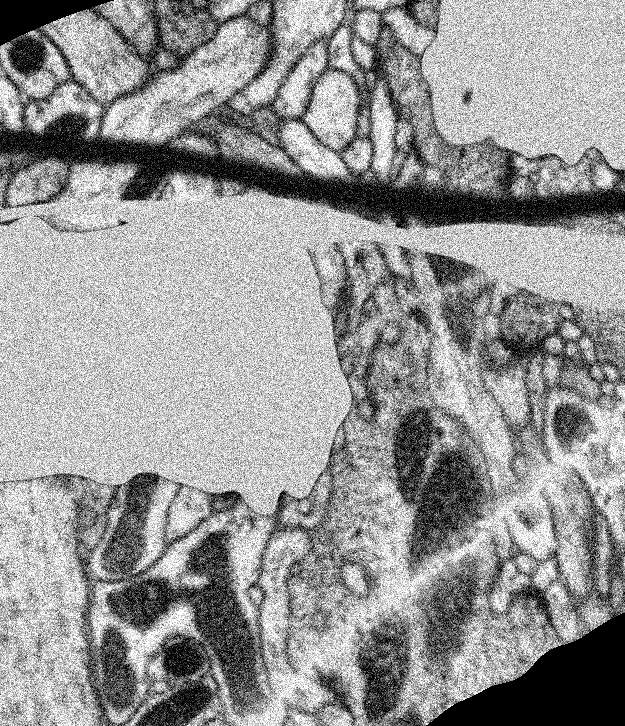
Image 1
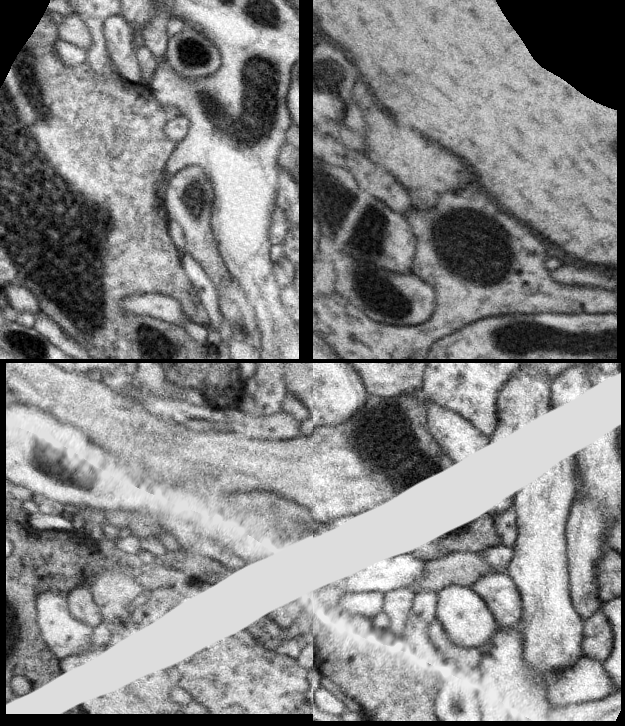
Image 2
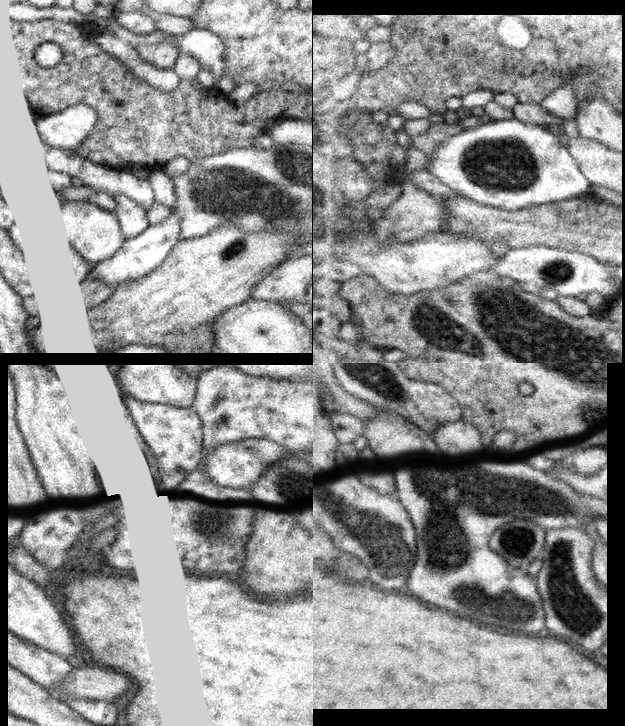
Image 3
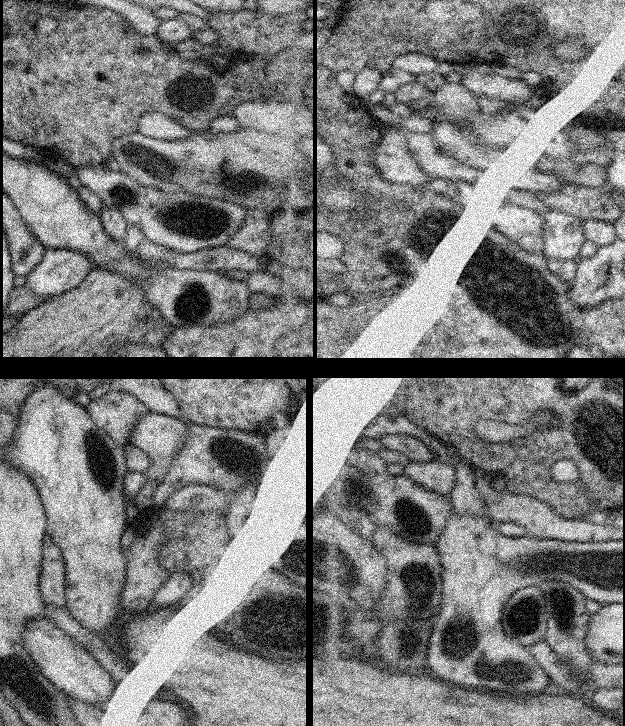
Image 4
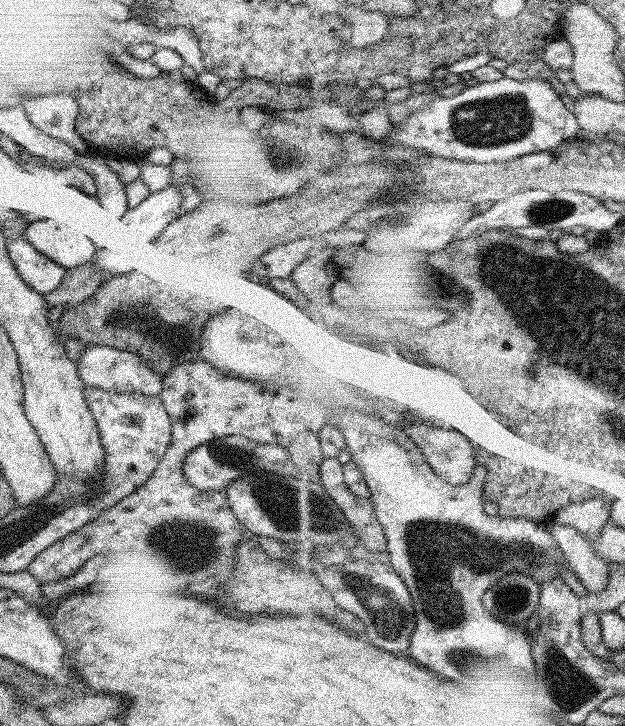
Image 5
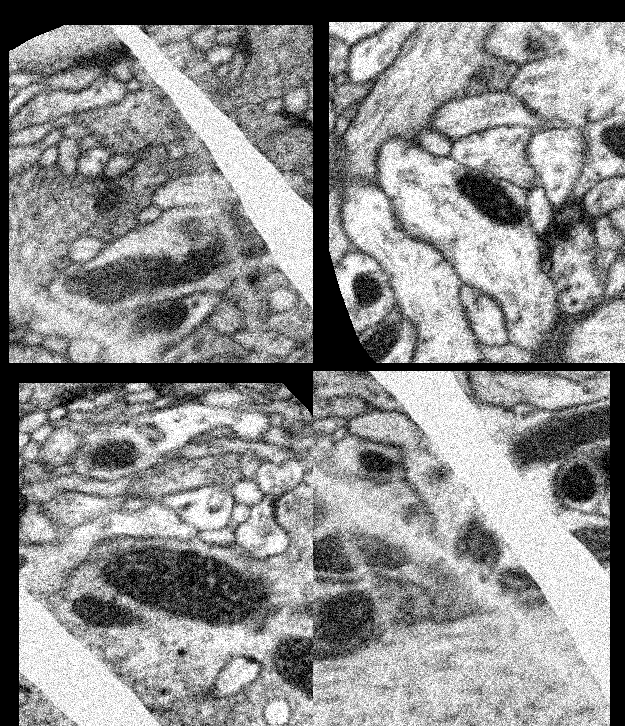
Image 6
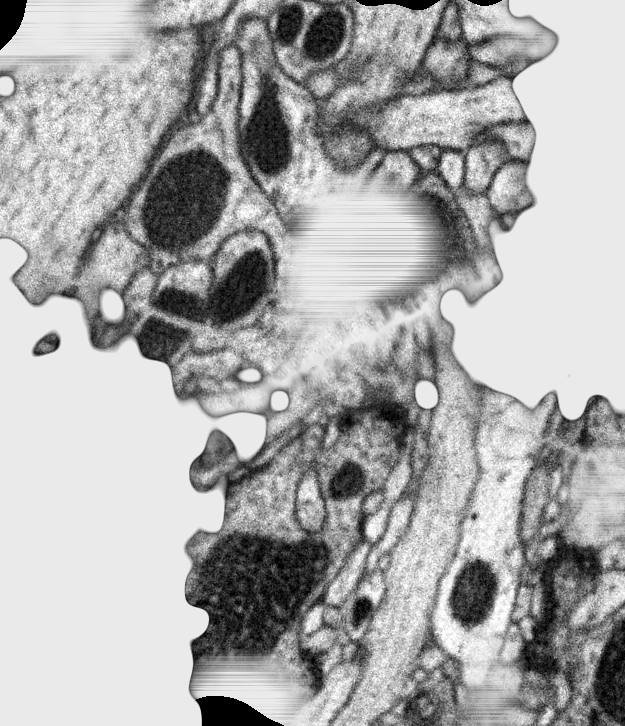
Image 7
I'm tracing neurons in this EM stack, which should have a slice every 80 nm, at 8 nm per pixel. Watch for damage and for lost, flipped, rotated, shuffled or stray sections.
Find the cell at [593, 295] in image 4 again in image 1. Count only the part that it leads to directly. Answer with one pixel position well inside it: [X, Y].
[510, 584]

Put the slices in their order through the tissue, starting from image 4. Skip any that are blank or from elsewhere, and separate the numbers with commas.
4, 6, 1, 3, 5, 2, 7

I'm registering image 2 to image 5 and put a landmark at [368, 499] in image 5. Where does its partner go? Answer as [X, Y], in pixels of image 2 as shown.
[277, 200]

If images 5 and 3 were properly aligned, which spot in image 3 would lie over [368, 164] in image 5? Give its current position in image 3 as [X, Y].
[381, 196]

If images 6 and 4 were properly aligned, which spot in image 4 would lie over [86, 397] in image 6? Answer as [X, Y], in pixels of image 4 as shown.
[478, 65]

